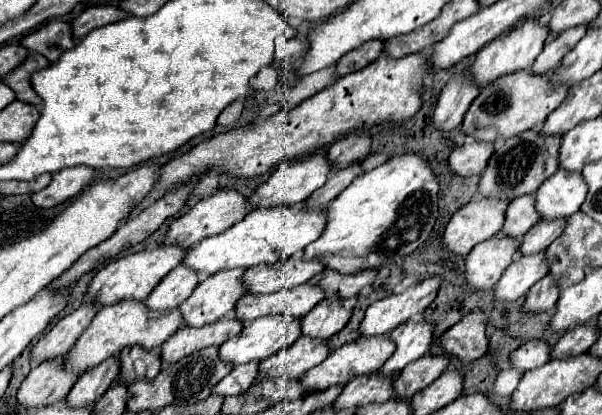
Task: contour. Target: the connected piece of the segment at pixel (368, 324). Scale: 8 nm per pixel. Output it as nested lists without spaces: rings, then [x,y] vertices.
[[[433,276],[429,280],[409,286],[401,294],[391,294],[379,302],[373,302],[367,308],[365,318],[357,330],[359,338],[387,334],[393,328],[397,328],[399,324],[405,324],[413,316],[421,314],[435,300],[439,282],[441,280],[437,276]]]

